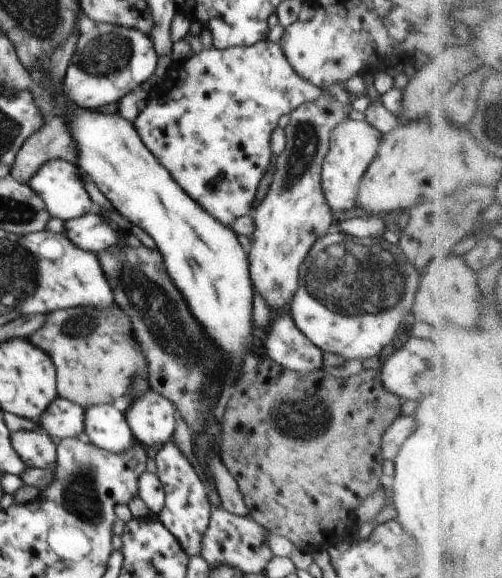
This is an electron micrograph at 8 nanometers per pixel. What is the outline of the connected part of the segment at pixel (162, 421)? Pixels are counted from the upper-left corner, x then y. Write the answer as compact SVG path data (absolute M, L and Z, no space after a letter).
M149 388L131 402L124 415L135 440L151 447L172 439L176 411L173 402Z

